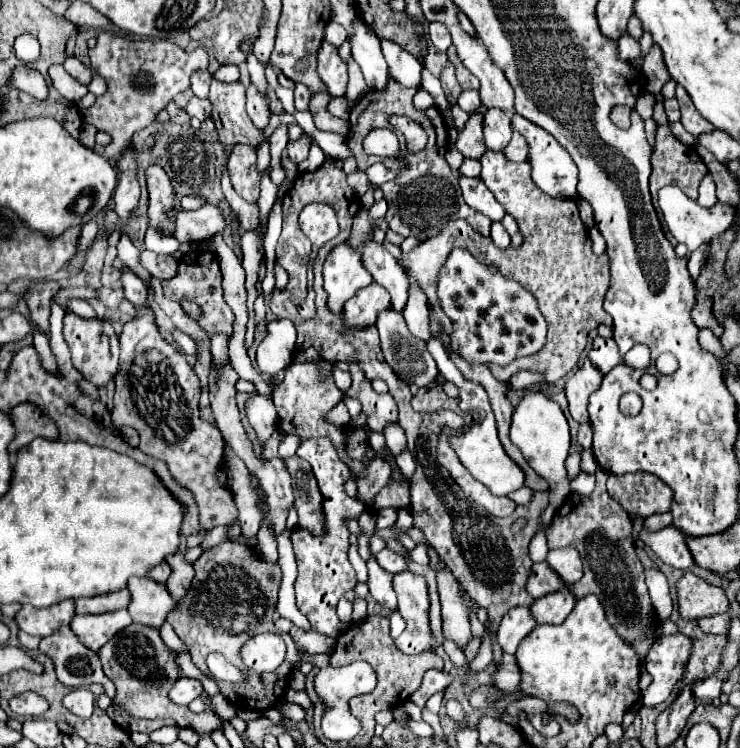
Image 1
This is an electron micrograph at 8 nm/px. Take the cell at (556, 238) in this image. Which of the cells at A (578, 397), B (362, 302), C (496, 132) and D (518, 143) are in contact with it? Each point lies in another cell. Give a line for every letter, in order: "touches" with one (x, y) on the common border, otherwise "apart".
A: touches (571, 373)
B: apart
C: touches (495, 151)
D: touches (513, 160)

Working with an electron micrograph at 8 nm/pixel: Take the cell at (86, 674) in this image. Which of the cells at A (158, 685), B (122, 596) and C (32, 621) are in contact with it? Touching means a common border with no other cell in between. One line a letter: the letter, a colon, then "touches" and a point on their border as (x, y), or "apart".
A: touches (106, 674)
B: apart
C: touches (55, 631)

